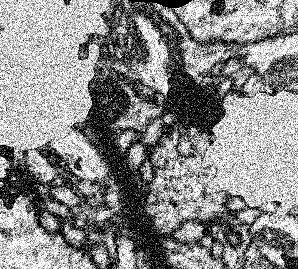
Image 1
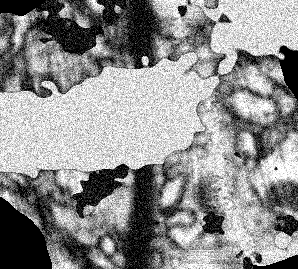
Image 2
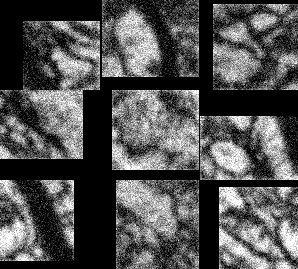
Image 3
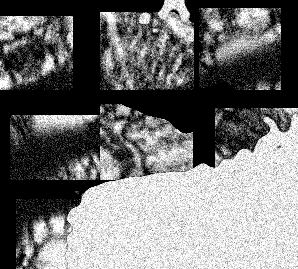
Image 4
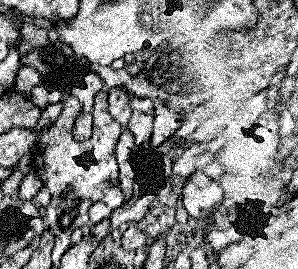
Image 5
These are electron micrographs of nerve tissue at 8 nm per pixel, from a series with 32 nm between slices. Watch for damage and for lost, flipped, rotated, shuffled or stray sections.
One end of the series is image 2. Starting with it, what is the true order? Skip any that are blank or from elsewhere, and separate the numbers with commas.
2, 3, 5, 4, 1

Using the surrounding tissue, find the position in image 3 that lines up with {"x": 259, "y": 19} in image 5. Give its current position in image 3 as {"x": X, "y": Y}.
{"x": 172, "y": 153}

